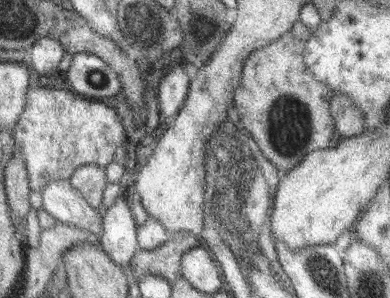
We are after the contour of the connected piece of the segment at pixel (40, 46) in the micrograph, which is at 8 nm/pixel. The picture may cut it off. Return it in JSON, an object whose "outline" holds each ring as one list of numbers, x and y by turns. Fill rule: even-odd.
{"outline":[[42,37,32,44,32,67,43,80,52,76,64,55,61,41,51,37]]}

